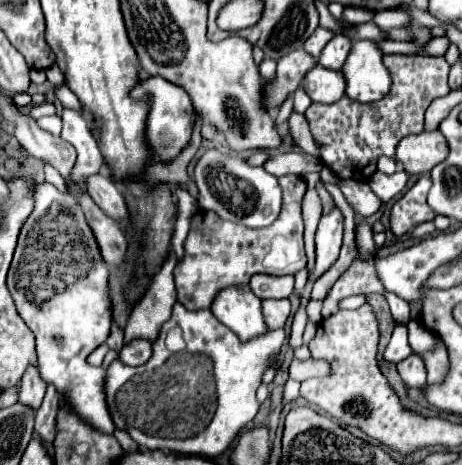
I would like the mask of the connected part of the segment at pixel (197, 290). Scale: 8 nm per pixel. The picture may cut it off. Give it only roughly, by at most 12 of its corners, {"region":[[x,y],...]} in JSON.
{"region":[[300,175],[280,217],[248,229],[198,211],[174,269],[178,301],[210,309],[256,273],[306,267]]}

